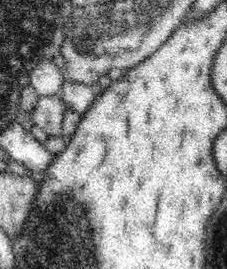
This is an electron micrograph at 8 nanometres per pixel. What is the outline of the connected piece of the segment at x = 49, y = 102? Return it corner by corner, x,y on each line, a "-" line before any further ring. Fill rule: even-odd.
58,93
53,96
39,96
39,101
30,115
21,112
21,117
32,120
33,124
41,127
49,136
56,137
63,136
61,123
65,113
66,103
61,93

